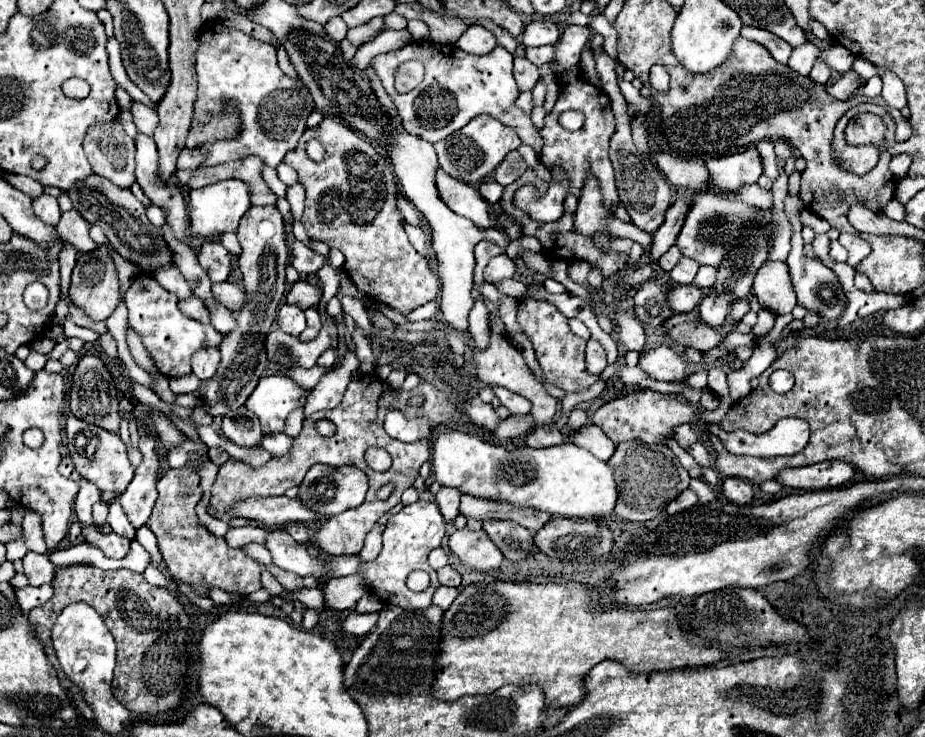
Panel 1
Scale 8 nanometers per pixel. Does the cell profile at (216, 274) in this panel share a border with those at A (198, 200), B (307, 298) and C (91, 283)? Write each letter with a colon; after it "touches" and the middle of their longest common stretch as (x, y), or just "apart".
A: touches (209, 239)
B: apart
C: apart

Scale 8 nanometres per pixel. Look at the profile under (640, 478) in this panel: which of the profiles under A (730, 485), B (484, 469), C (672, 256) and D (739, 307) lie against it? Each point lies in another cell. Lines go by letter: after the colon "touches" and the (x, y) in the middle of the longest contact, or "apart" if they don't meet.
A: apart
B: touches (616, 485)
C: apart
D: apart

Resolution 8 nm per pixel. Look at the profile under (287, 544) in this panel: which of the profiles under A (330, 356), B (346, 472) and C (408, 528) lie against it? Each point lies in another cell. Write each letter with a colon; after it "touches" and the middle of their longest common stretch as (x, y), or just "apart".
A: apart
B: apart
C: touches (324, 567)

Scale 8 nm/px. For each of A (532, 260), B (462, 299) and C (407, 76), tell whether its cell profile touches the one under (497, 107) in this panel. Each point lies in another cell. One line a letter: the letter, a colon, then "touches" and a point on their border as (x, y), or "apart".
A: apart
B: touches (396, 107)
C: touches (417, 85)

